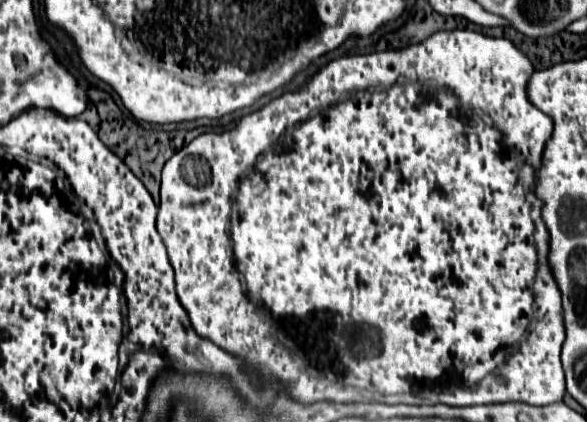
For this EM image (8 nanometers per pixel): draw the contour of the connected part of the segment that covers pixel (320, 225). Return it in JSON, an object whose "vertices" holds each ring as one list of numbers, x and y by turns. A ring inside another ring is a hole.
{"vertices":[[441,30,441,32,435,32,431,34,427,40,419,42,419,44,411,44,403,50,385,50,385,52,373,52,373,54,357,54,357,56,343,56,343,58,337,58,337,60,331,60,327,66,319,68,313,76,307,78,307,82,295,90,295,92,285,92,281,94,279,98,273,98,269,104,265,104,263,108,247,114,241,118,241,122,227,130,227,132,221,132,221,134,215,134,215,132,209,132,209,134,201,134,197,136,191,144,187,144,185,148,181,148,173,158,167,160,165,168,163,168,163,182,161,182,161,202,159,202,159,214,157,214,157,232,161,234,163,238,163,244,167,248,167,254,169,254,169,262,175,270,175,284,177,284,177,296,179,296,179,302,181,306,187,310,189,318,191,318,191,326,193,330,211,340,213,344,221,346,225,352,229,352,231,356,237,356,243,360,241,368,245,370,245,374,249,376,251,384,255,388,263,388,267,384,271,384,271,380,267,378,277,378,275,382,281,382,285,386,285,392,289,398,293,398,295,402,303,404,303,406,309,406,309,404,315,404,315,402,341,402,341,404,355,404,355,402,379,402,384,404,412,404,412,405,435,405,439,402,445,402,450,406,477,406,477,404,505,404,505,402,523,402,523,404,555,404,555,402,561,402,563,396,565,396,565,376,563,376,563,368,561,368,561,344,565,340,565,328,563,328,563,308,561,303,561,292,557,288,557,282,553,278,553,274,548,262,549,254,549,233,544,221,542,220,541,210,543,207,543,201,538,199,534,192,530,194,536,186,535,172,541,167,543,150,545,150,545,142,551,138,553,134,553,120,539,112,539,108,535,108,529,98,527,98,527,84,529,84,529,76,535,72,535,66,531,64,531,60,507,38,491,38,491,36,485,36,481,32,475,32,475,30],[425,80,435,80,439,84,425,84],[341,96,347,96,343,102,339,102],[477,112,485,112,489,114,489,118,495,122,495,126,503,132,505,136,505,142,503,142,503,136,501,132,497,132,497,128,493,128,493,124,487,124,479,118],[265,160,271,160,271,162,277,162,279,168,273,168,267,172,265,168],[361,324,367,324,369,328,377,330,377,332,355,332,359,330]]}

